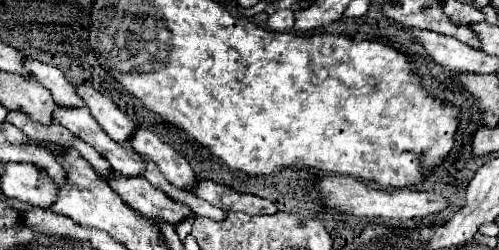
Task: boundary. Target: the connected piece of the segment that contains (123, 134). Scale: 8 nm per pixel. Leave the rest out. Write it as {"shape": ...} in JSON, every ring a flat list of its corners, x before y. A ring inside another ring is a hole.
{"shape":[[77,85,77,93,87,103,91,115,101,123,101,127,113,141,117,143,129,141,129,135,133,135,135,131,135,123,125,113,121,113,109,97,97,93,87,85]]}

